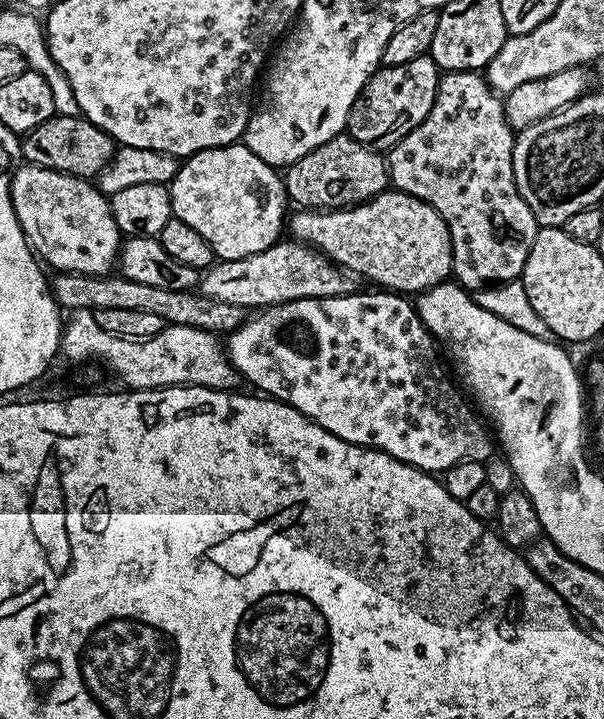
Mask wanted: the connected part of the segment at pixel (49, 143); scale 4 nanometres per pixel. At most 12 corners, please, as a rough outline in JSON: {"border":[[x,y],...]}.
{"border":[[81,115],[23,133],[27,163],[99,177],[117,147]]}

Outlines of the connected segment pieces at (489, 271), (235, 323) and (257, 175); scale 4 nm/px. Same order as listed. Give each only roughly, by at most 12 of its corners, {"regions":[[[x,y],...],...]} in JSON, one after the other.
{"regions":[[[480,72],[386,152],[446,222],[455,283],[523,277],[538,225]],[[57,271],[61,309],[150,310],[165,325],[233,332],[245,309],[119,274]],[[243,142],[195,152],[173,217],[216,260],[281,239],[281,173]]]}

